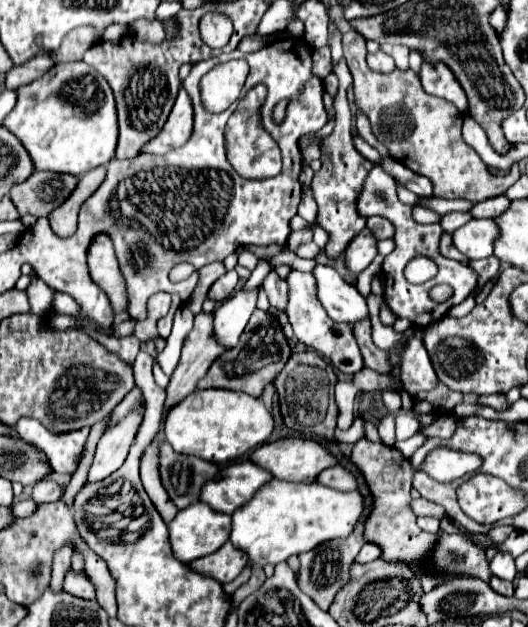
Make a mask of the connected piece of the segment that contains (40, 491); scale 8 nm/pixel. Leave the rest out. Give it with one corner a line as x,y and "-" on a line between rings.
42,479
34,485
34,491
32,491
32,499
36,503
48,503
48,501
58,501
62,497
62,491
60,491
60,485
50,481
50,479

